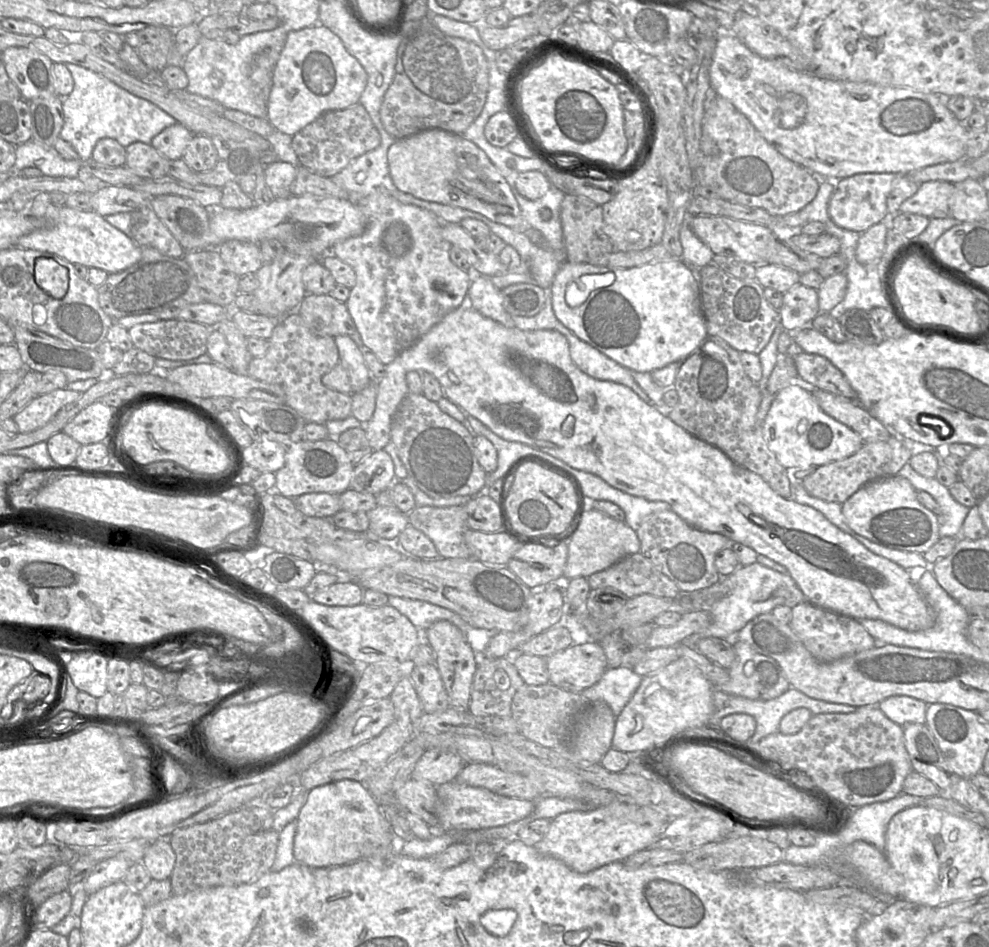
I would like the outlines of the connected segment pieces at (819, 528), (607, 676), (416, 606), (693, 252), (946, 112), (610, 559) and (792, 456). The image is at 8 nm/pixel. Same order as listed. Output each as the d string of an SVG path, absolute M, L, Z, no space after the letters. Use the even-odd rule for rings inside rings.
M460 306L457 309L447 313L440 322L435 324L414 344L401 351L392 362L385 365L385 374L382 379L377 382L377 395L373 415L364 425L366 437L373 451L383 449L383 447L389 441L391 441L391 419L398 404L408 393L405 376L409 371L426 371L431 373L439 381L443 390L443 396L460 407L467 415L471 415L477 418L499 437L507 441L521 442L546 452L547 454L550 454L551 456L564 461L573 468L590 472L599 476L609 485L625 493L643 497L651 501L667 502L670 505L671 510L690 526L705 532L722 534L728 537L734 543L737 542L744 544L754 549L758 554L762 554L785 566L788 570L788 574L793 578L798 587L801 589L807 601L816 606L836 612L843 616L851 617L856 620L882 620L895 627L910 632L926 630L934 624L934 614L932 609L927 604L925 598L920 592L917 583L915 583L910 578L906 569L902 568L891 560L874 554L851 535L843 532L834 524L832 524L822 513L815 510L814 508L799 504L793 499L785 499L781 497L775 491L773 491L769 484L765 482L759 475L737 465L717 447L702 441L685 431L682 427L678 426L672 420L670 420L666 415L661 414L654 406L649 405L640 399L639 396L629 387L611 381L595 379L582 372L571 359L567 339L558 331L522 331L517 327L507 328L490 318L483 316L472 307L463 308ZM740 503L748 507L750 516L756 515L762 518L765 521L765 525L758 525L750 519L750 516L746 517L743 515L737 508L738 504Z
M621 666L607 668L600 680L581 692L586 702L604 701L619 716L639 688L643 677Z
M389 595L388 604L405 615L421 632L439 620L447 620L456 625L466 639L468 631L474 628L456 612L427 601Z
M686 214L680 230L680 241L683 247L682 260L692 269L700 269L712 263L715 253L690 229L690 216L695 215Z
M720 32L717 39L712 64L709 70L711 89L719 96L729 100L738 111L744 114L757 131L777 151L795 163L805 167L814 175L824 178L847 178L861 173L897 173L906 174L926 166L954 162L966 157L966 127L946 106L946 98L953 95L936 95L917 91L911 88L896 88L853 81L843 81L815 76L806 72L793 70L775 61L760 57L751 51L739 38L731 32Z
M594 509L583 511L581 524L568 544L568 558L563 574L568 579L588 578L613 566L624 557L640 552L636 531L624 521L618 521Z
M797 384L786 385L774 396L762 429L769 449L785 469L808 469L842 460L855 454L864 444L858 433L820 408L812 390Z

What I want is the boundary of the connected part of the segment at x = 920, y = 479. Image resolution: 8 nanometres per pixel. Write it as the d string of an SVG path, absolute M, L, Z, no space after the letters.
M907 462L898 475L908 479L917 491L929 493L940 506L939 535L943 537L961 537L961 529L969 512L967 506L957 502L947 487L942 485L935 477L927 478L918 474Z

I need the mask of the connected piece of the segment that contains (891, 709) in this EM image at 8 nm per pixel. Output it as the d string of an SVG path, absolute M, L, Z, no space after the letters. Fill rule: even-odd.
M891 696L882 700L878 708L889 720L904 727L908 724L924 724L927 705L913 697Z

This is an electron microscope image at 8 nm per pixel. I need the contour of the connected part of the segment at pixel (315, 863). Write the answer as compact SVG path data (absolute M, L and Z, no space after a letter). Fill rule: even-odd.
M343 779L312 788L297 816L293 854L295 862L309 867L345 865L360 859L387 859L393 851L393 834L390 823L384 818L375 797L361 782Z

